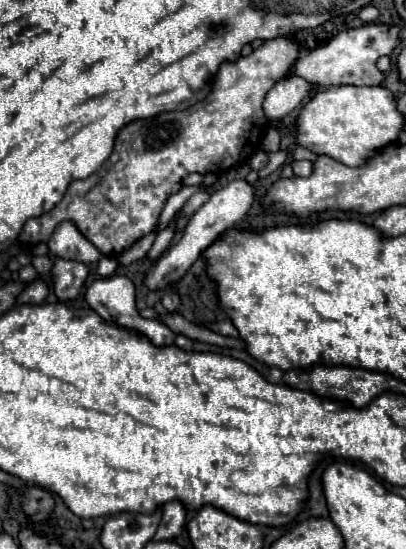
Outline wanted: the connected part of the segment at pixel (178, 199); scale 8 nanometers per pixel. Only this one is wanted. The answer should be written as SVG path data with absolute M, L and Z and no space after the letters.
M181 187L181 191L177 191L177 193L173 193L169 199L167 199L167 203L165 203L165 207L163 207L163 211L161 211L161 217L159 217L159 231L163 231L167 225L169 225L169 221L173 219L173 215L183 207L183 203L193 195L193 193L197 193L199 191L199 187Z

